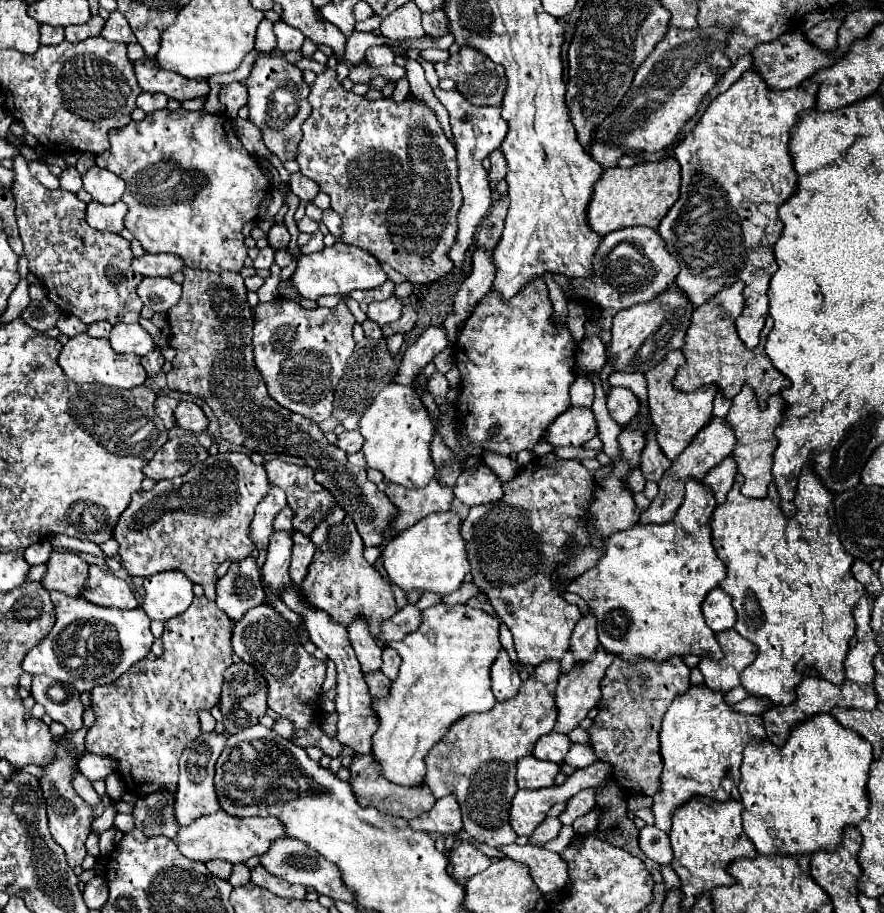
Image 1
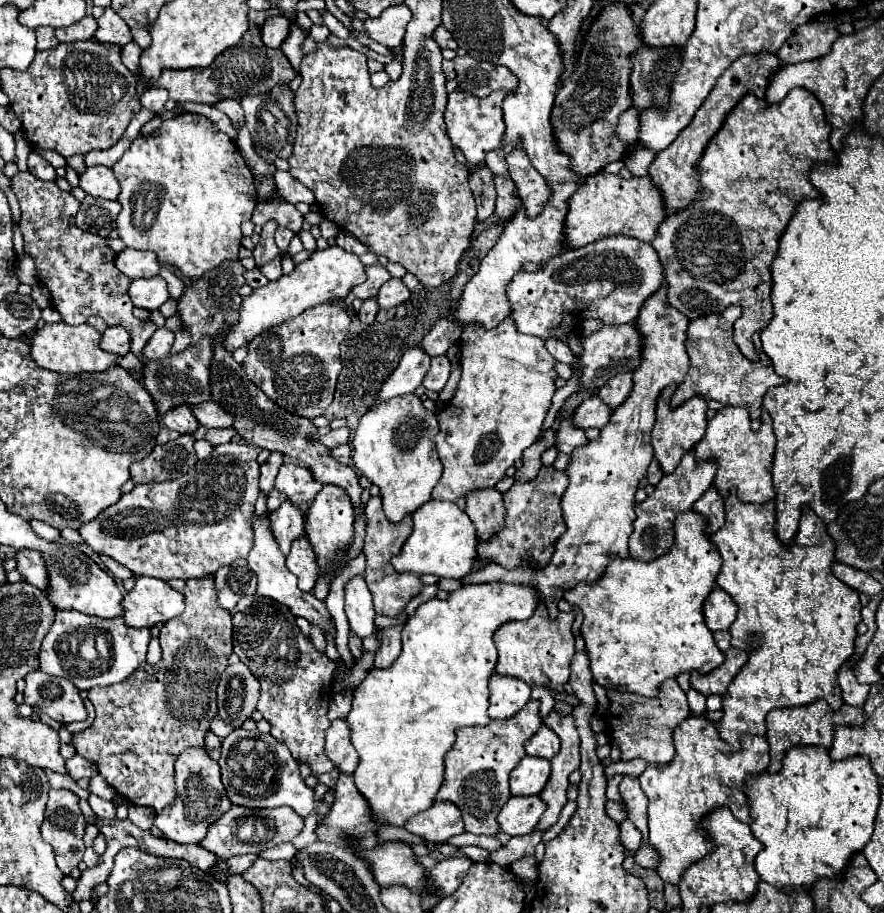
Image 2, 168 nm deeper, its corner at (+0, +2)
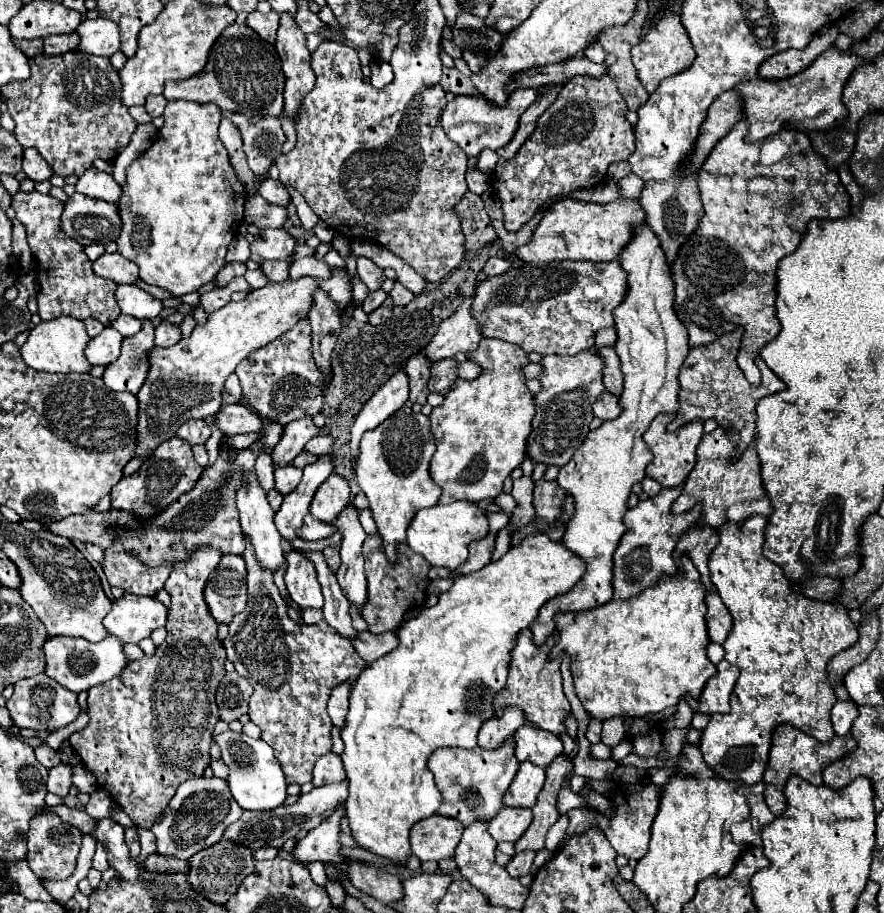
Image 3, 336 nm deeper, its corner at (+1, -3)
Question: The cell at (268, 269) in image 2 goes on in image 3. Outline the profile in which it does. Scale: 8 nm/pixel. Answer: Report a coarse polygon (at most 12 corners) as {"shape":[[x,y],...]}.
{"shape":[[262,269],[246,271],[246,281],[252,289],[268,285]]}

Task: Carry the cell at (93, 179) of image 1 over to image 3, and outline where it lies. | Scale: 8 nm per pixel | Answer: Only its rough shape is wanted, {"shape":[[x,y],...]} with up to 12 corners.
{"shape":[[90,167],[76,193],[116,203],[120,185],[110,173]]}

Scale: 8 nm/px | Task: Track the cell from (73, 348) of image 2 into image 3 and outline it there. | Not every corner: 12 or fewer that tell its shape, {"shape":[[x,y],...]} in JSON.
{"shape":[[82,321],[36,325],[20,347],[28,367],[88,373]]}

